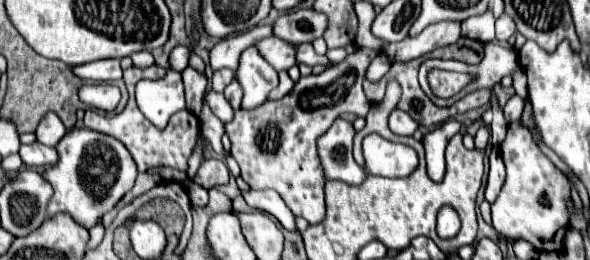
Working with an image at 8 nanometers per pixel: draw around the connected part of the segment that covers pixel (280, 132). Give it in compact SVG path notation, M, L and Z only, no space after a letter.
M359 49L347 55L343 63L331 65L321 75L301 77L289 95L277 101L265 101L255 109L235 111L235 119L225 125L231 139L231 155L241 167L241 177L251 189L275 189L297 217L305 217L311 225L323 221L323 171L317 159L315 139L331 127L343 113L357 113L365 117L371 103L359 91L365 69L369 67L375 51Z

